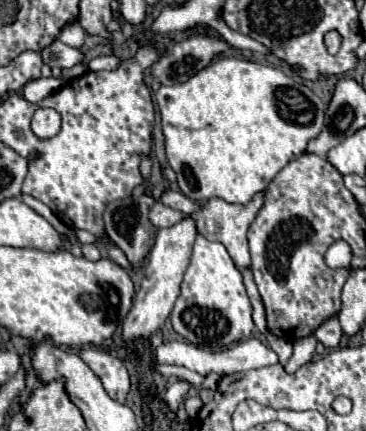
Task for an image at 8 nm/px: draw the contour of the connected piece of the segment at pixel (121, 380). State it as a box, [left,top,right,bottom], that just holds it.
[80,349,130,403]

